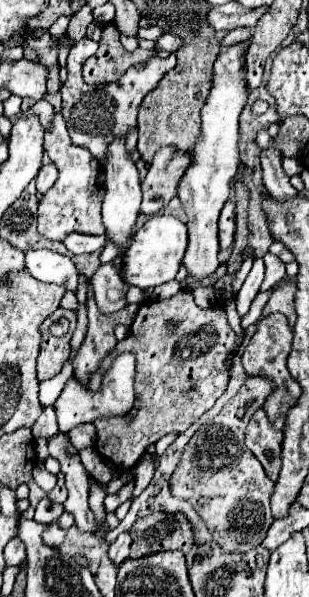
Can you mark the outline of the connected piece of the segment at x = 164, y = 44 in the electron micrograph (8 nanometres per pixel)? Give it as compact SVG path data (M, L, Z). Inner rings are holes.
M164 34L164 36L160 36L160 38L156 40L156 46L158 46L160 50L166 50L166 52L176 52L176 50L180 48L180 38L176 38L176 36L172 36L172 34Z

